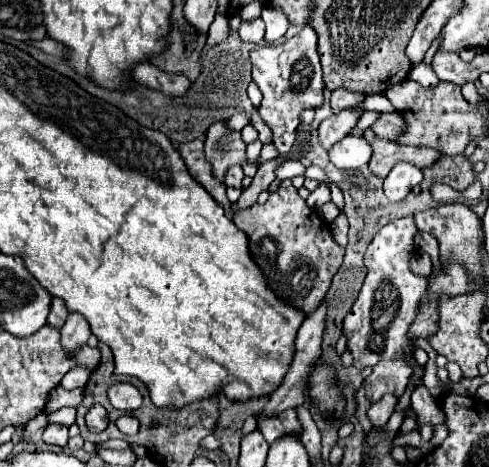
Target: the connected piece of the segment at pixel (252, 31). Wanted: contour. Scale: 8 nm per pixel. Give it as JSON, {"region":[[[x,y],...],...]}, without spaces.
{"region":[[[260,17],[254,21],[242,21],[238,27],[238,33],[240,33],[242,41],[258,45],[264,39],[264,21]]]}

